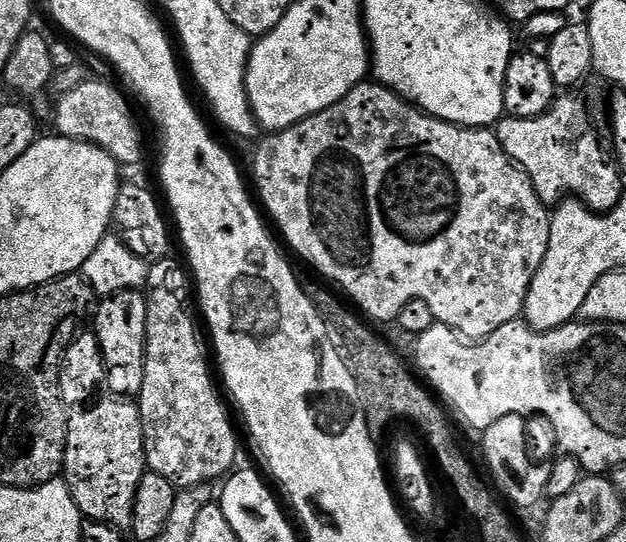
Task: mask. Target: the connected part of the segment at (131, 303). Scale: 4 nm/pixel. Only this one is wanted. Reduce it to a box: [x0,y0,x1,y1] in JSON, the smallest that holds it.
[93,289,147,397]

